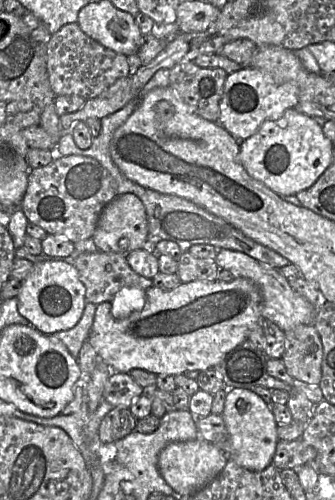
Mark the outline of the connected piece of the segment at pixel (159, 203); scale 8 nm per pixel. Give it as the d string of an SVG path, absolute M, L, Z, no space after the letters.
M169 69L158 70L142 88L138 97L135 100L126 104L122 109L100 119L101 130L99 134L93 138L90 147L85 149L78 147L74 142L69 129L69 132L65 132L63 130L63 133L59 138L58 143L54 146L53 149L56 149L56 154L62 156L82 155L96 159L110 173L111 177L116 182L116 195L132 193L142 201L146 210L148 223L148 236L143 249L153 251L155 243L161 240L169 240L176 242L182 252L188 252L188 249L194 244L207 244L212 245L217 249L229 249L243 252L248 256L254 258L255 260L276 269L280 269L283 266L290 264L290 261L288 259L286 259L276 251L247 237L240 230L235 228L224 219L208 212L207 210L198 206L192 201L176 195L164 194L149 189L130 180L114 163L110 154L110 142L116 129L120 125L122 125L127 120L127 118L136 110L144 95L155 88L168 87L168 85Z

